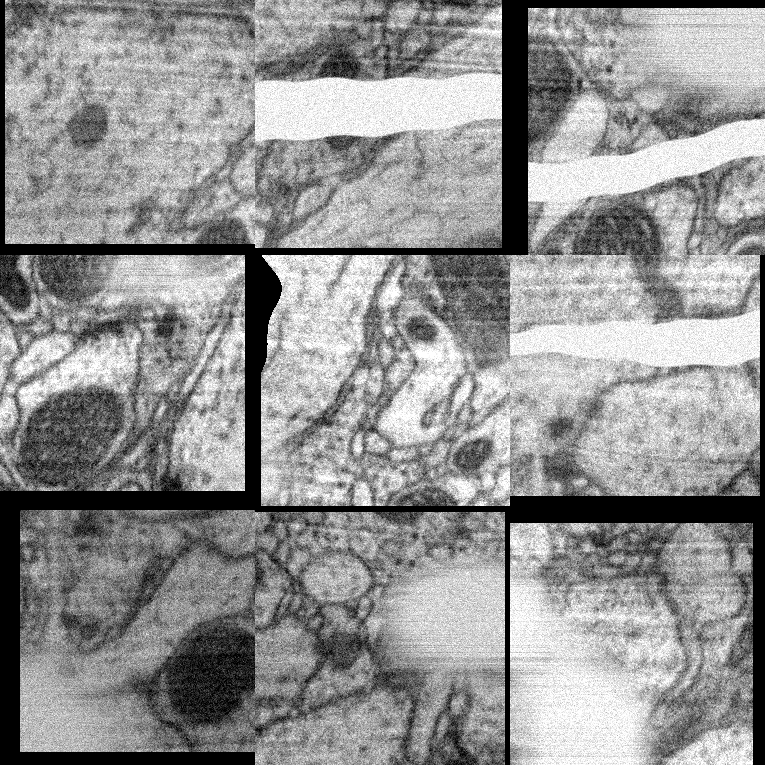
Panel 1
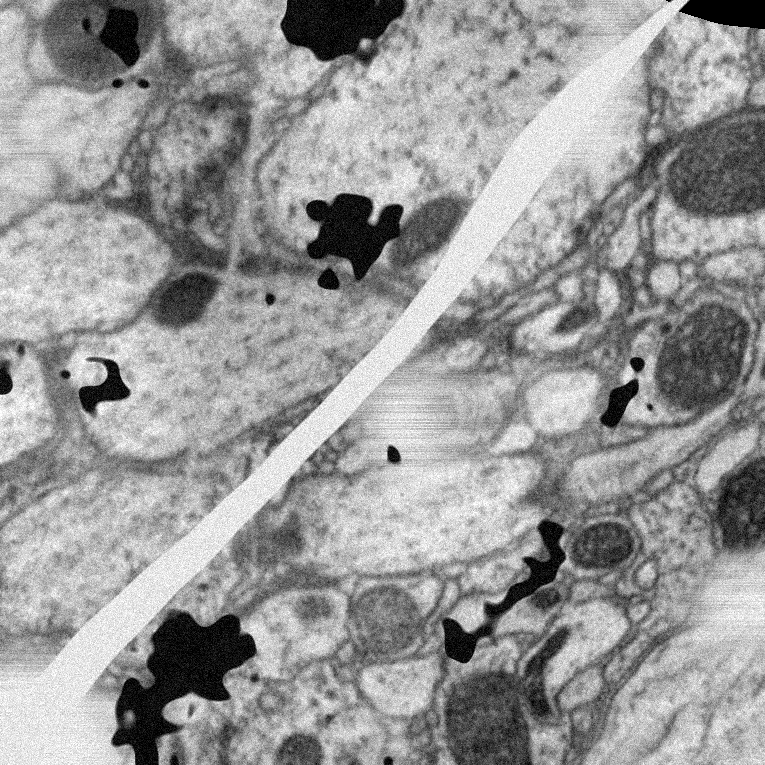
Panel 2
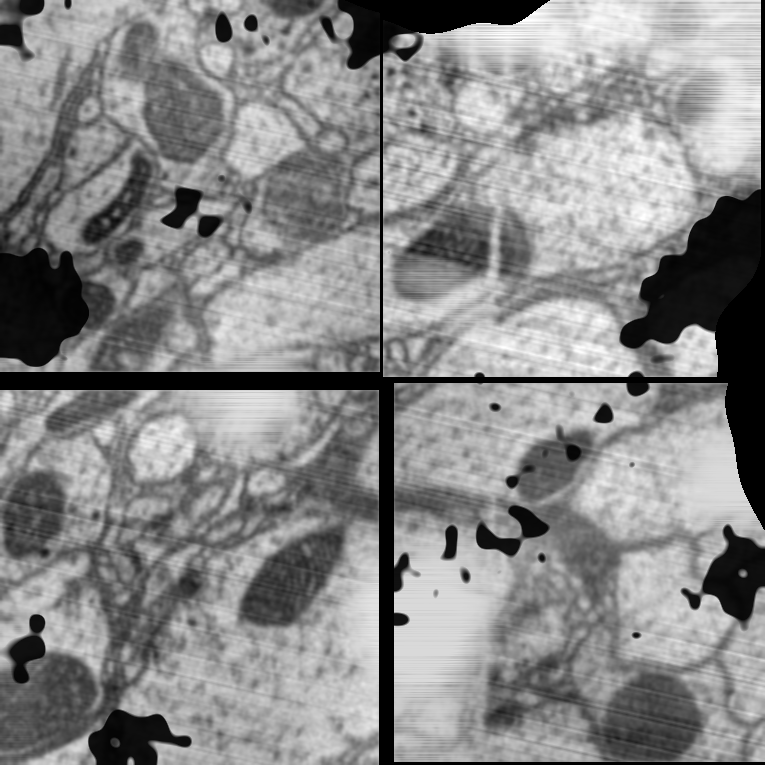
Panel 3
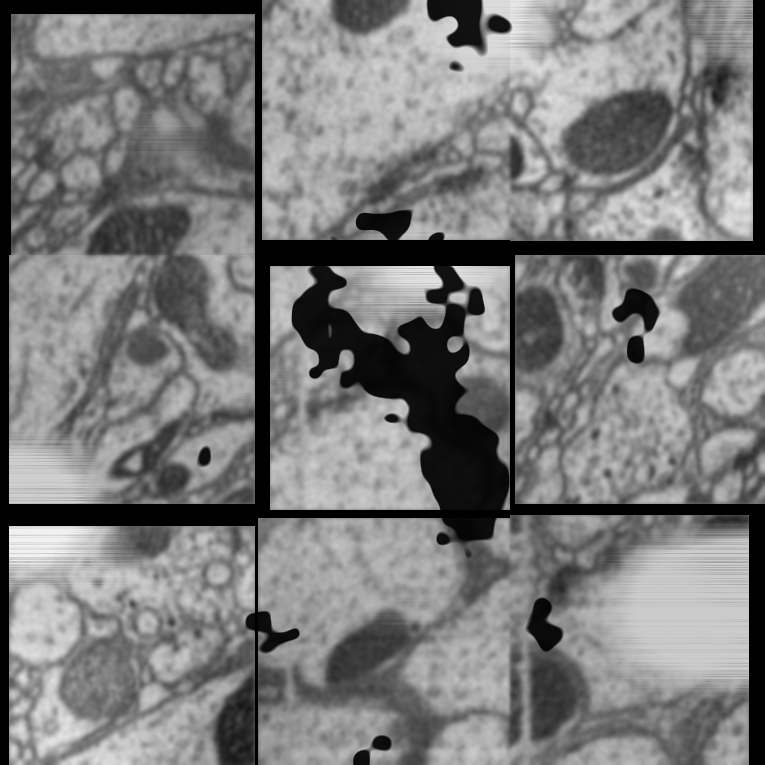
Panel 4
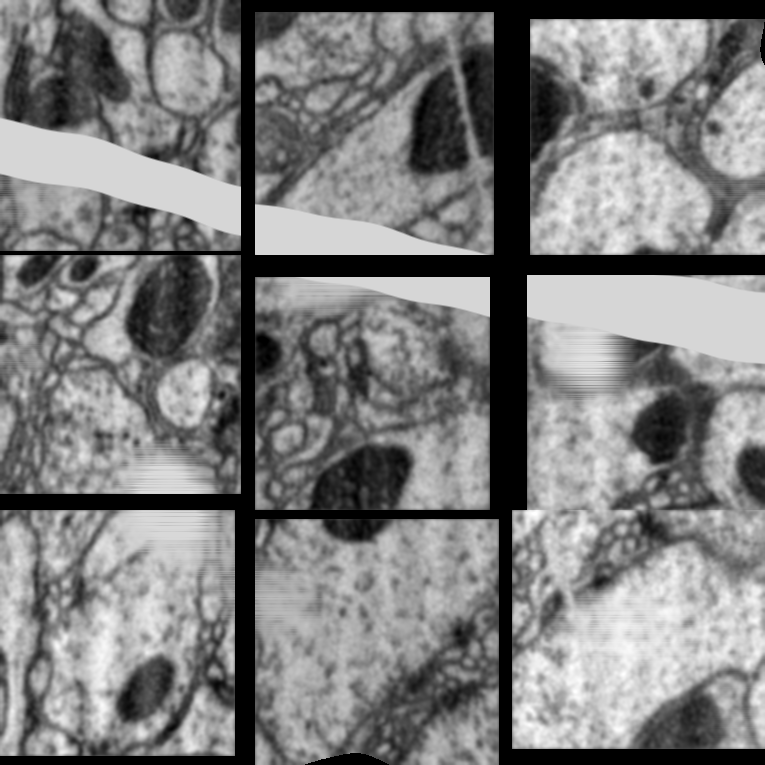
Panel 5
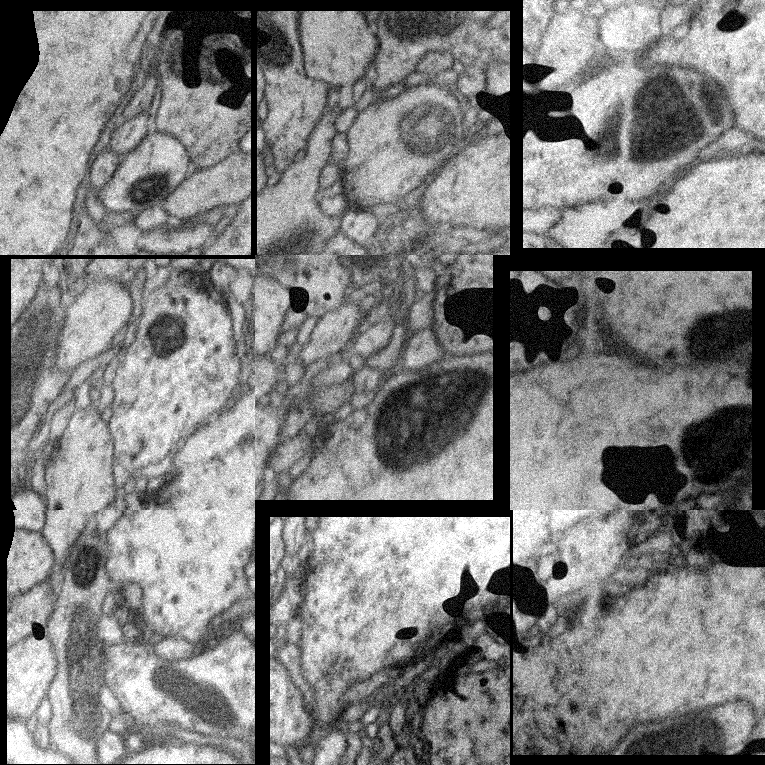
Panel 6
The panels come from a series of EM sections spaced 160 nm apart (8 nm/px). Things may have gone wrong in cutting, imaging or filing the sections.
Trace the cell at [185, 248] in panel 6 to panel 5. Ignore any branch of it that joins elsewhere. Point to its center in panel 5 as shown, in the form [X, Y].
[99, 299]

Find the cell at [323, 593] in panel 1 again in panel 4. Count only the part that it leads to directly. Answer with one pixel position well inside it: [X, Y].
[45, 624]

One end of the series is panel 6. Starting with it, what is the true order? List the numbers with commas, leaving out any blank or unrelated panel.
6, 5, 4, 3, 2, 1

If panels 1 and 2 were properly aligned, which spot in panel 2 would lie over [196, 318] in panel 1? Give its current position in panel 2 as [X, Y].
[607, 247]

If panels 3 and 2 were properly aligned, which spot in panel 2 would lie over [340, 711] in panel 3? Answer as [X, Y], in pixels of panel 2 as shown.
[385, 96]

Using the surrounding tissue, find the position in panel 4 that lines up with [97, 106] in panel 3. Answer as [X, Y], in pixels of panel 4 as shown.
[143, 328]

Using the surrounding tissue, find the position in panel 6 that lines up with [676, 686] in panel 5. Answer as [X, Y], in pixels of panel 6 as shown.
[673, 714]

